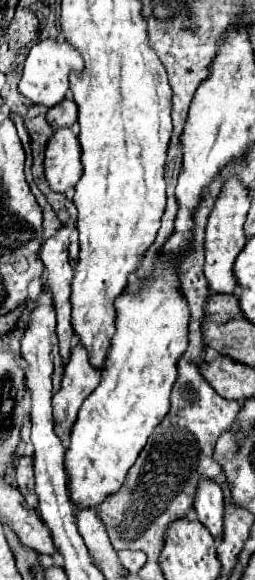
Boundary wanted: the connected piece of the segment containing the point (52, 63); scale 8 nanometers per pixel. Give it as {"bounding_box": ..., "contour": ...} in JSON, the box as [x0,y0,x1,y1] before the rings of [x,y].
{"bounding_box":[19,38,83,108],"contour":[[[55,38],[41,40],[27,54],[27,60],[23,66],[23,76],[19,82],[19,90],[31,102],[51,108],[65,98],[65,94],[69,90],[69,72],[81,70],[81,68],[83,68],[83,56],[75,50],[75,46],[71,46],[65,40],[55,40]]]}

